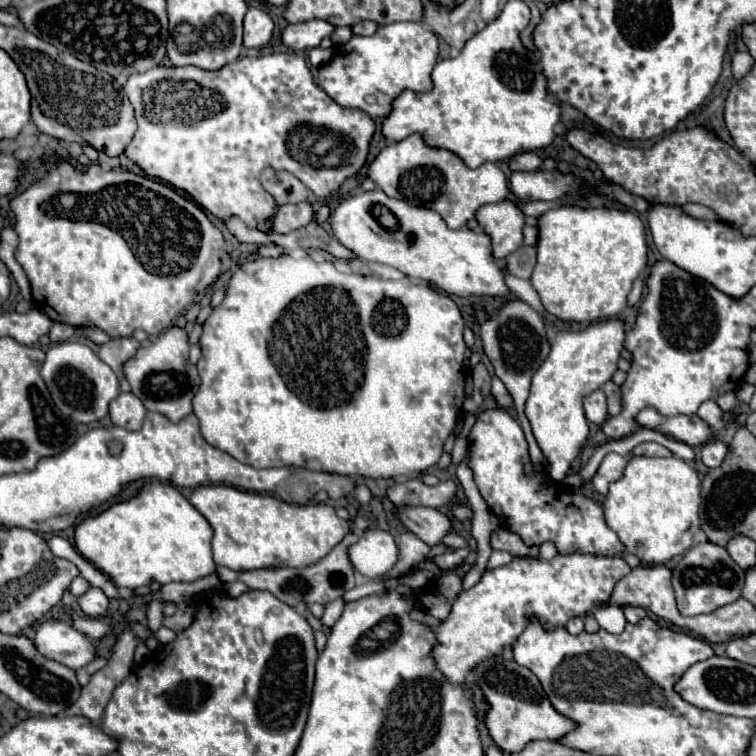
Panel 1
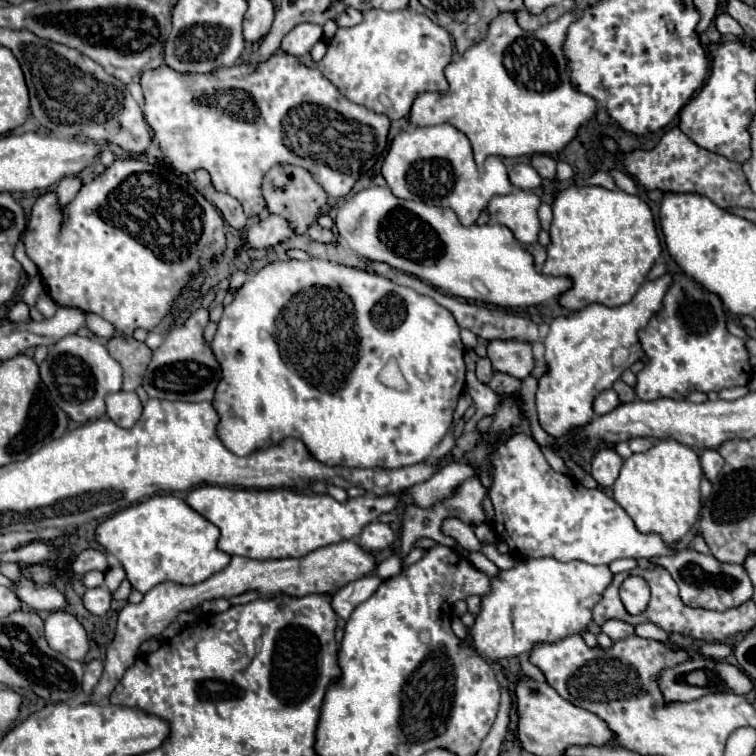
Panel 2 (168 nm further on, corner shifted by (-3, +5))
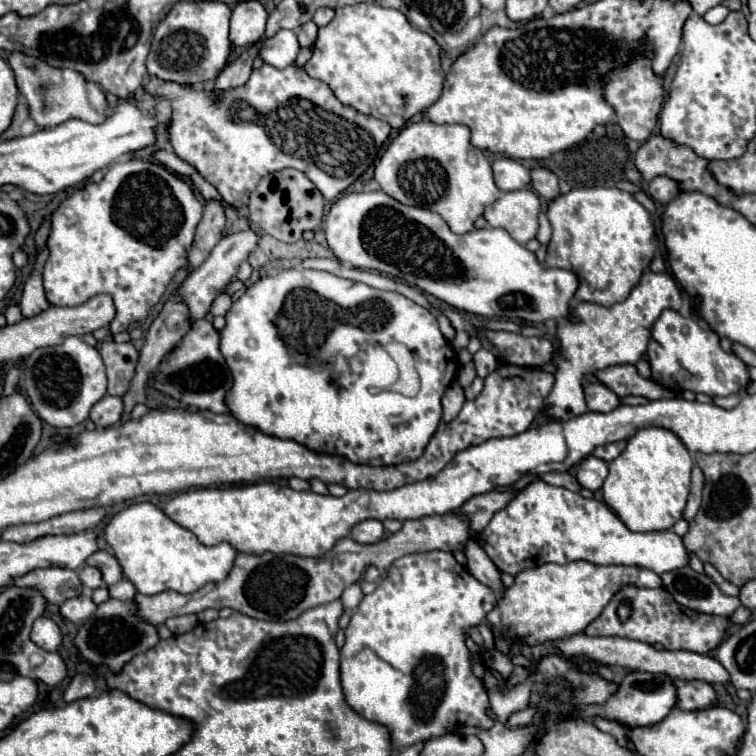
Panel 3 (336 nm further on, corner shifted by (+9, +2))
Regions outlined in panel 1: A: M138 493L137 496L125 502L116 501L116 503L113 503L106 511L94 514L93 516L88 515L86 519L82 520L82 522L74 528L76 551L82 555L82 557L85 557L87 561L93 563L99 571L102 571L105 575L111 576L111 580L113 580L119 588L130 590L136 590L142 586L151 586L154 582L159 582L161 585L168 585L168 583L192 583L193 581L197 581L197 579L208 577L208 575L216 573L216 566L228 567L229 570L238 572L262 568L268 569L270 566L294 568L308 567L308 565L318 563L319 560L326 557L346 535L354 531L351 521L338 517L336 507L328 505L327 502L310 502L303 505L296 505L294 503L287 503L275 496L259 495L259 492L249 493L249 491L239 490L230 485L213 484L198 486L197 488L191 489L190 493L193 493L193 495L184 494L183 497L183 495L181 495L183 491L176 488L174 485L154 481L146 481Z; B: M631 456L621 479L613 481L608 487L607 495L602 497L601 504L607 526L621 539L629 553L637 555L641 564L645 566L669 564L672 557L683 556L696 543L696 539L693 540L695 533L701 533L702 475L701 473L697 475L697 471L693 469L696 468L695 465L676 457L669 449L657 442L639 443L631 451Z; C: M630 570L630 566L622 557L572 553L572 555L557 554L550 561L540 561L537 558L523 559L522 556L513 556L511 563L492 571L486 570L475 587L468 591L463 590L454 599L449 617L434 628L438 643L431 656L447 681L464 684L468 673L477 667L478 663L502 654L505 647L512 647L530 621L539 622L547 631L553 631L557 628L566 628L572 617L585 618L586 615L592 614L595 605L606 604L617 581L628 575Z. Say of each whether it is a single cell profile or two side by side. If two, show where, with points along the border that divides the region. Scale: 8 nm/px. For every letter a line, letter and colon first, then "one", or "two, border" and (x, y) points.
A: two, border (187, 495), (186, 497), (190, 504), (210, 524), (213, 531), (211, 555), (216, 565)
B: two, border (672, 454), (669, 456), (632, 456)
C: one

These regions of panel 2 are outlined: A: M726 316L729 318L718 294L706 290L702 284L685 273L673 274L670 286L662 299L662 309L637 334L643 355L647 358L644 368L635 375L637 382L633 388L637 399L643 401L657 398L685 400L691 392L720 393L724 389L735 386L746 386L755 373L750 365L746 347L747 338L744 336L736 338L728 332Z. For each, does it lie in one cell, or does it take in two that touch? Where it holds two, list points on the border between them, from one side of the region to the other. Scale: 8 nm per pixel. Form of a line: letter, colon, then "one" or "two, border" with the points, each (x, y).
A: one

